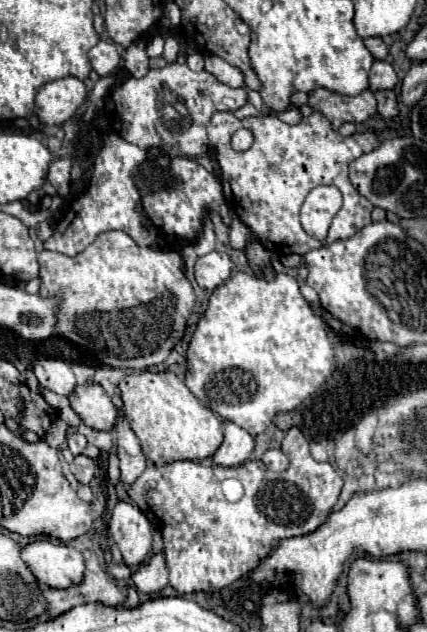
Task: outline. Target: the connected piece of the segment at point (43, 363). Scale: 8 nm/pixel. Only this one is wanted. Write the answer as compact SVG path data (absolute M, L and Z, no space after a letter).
M41 358L33 366L39 384L55 394L69 396L75 390L75 376L67 362L57 358Z

